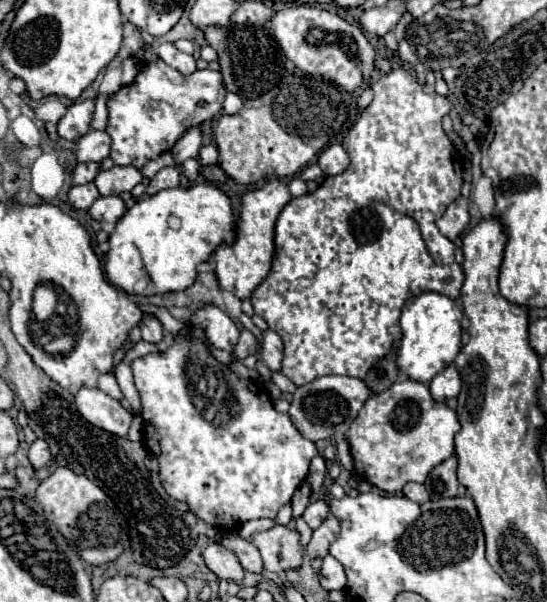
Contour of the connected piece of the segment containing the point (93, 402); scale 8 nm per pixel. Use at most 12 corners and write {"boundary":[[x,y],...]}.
{"boundary":[[81,387],[79,413],[95,427],[127,437],[133,413],[97,387]]}

